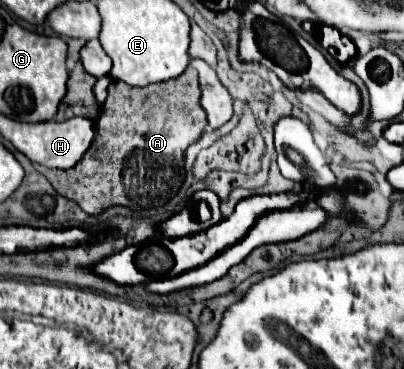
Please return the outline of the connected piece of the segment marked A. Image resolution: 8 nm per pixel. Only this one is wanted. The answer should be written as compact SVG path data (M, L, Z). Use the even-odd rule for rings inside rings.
M192 66L178 78L150 84L146 88L132 88L120 80L110 82L108 100L104 102L104 110L96 118L96 134L82 156L82 160L68 168L68 170L52 170L40 164L34 164L38 172L42 172L50 184L66 198L72 198L80 204L80 208L88 214L98 214L108 206L124 204L132 210L162 206L174 196L184 180L184 150L196 142L206 126L206 112L200 106L200 88L198 88L198 74Z

